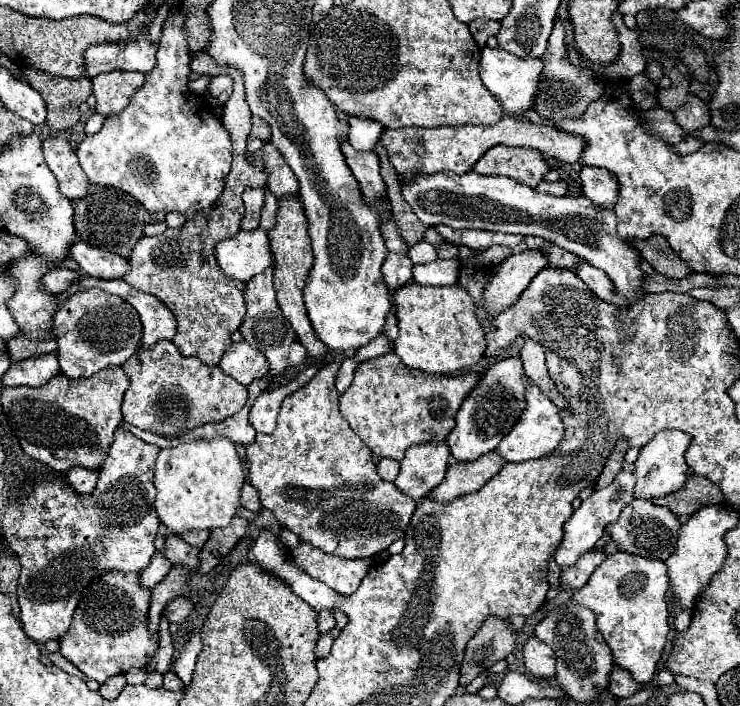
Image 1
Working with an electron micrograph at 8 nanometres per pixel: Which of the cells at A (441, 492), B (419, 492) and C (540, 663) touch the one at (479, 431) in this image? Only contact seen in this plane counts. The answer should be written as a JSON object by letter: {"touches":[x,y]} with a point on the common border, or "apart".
{"A":{"touches":[474,459]},"B":{"touches":[449,449]},"C":"apart"}

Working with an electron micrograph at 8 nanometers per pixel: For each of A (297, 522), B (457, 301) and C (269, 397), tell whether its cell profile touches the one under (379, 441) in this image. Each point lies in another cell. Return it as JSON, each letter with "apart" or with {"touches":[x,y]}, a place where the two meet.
{"A":{"touches":[351,427]},"B":{"touches":[419,369]},"C":"apart"}

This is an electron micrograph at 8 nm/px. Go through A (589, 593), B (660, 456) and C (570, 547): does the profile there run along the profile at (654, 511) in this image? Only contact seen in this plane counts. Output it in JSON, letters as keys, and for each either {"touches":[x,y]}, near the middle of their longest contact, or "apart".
{"A":{"touches":[642,555]},"B":{"touches":[642,498]},"C":{"touches":[619,513]}}

